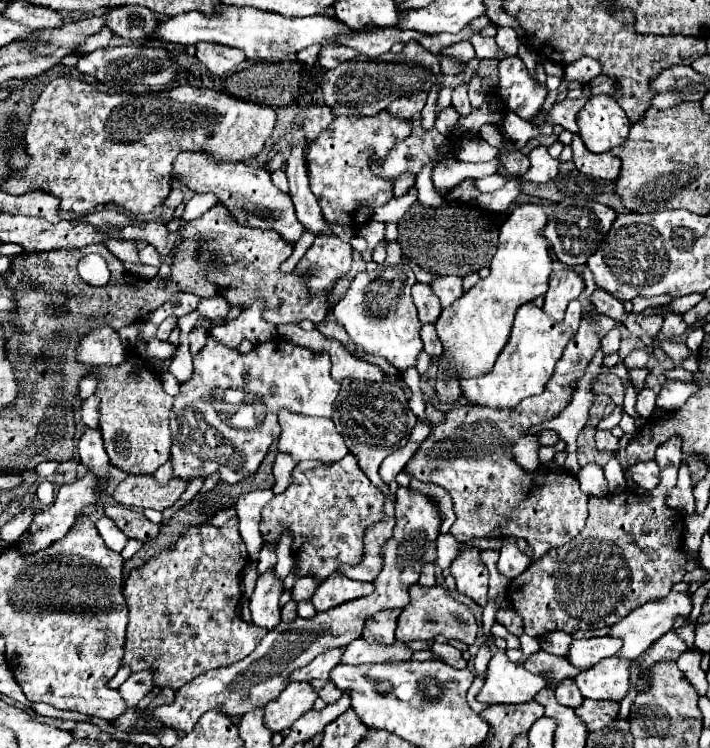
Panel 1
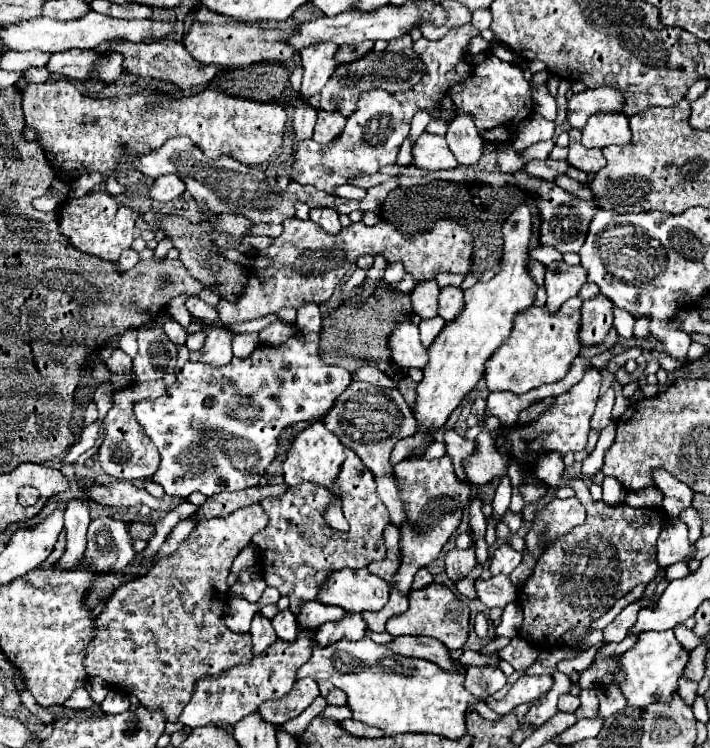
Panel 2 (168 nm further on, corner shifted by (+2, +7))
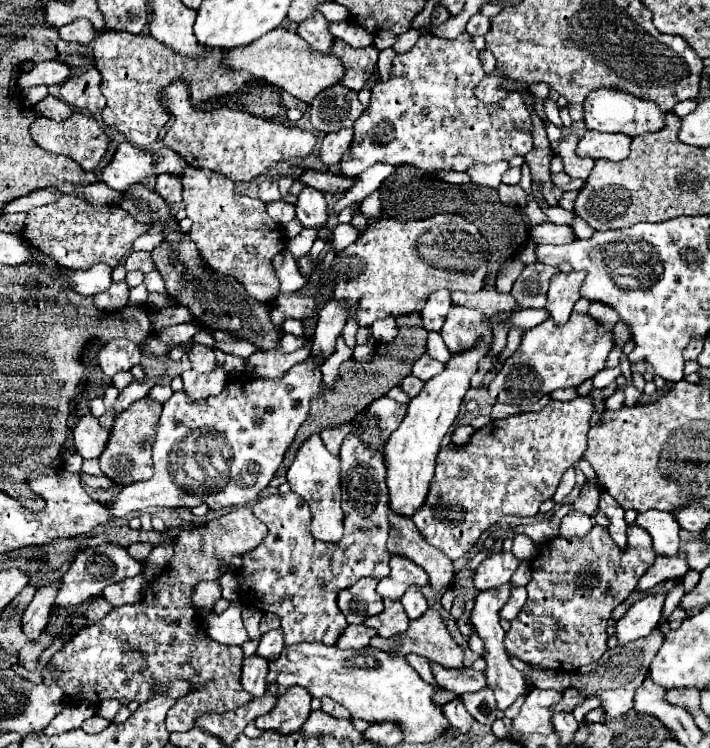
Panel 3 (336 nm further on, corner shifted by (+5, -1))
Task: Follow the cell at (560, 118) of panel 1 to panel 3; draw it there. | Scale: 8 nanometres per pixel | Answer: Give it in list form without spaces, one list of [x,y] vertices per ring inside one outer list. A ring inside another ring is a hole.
[[[598,88],[590,92],[590,96],[584,102],[584,120],[588,124],[588,130],[598,132],[622,132],[630,138],[646,134],[646,132],[658,132],[658,128],[664,128],[666,114],[660,106],[656,106],[650,100],[640,100],[624,90],[618,88]]]

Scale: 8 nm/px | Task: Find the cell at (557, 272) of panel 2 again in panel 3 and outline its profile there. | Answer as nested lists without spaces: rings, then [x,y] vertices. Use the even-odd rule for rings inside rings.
[[[560,272],[550,280],[550,290],[548,290],[548,304],[546,310],[554,318],[556,324],[566,324],[572,306],[580,298],[580,286],[586,278],[586,272]]]

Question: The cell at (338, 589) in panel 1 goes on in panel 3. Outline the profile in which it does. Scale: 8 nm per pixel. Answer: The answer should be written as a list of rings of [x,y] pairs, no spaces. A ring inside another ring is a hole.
[[[360,578],[338,594],[338,606],[348,624],[362,624],[366,618],[382,612],[384,606],[380,594],[376,594],[376,584],[374,578]]]

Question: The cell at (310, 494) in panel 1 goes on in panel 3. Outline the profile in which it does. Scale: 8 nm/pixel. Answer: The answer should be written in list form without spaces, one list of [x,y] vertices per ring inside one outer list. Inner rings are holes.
[[[378,398],[368,406],[368,418],[376,418],[378,420],[378,428],[380,428],[380,444],[364,444],[364,440],[360,438],[358,430],[360,430],[360,422],[354,424],[354,432],[350,432],[344,442],[342,442],[342,450],[340,450],[340,464],[342,464],[342,506],[344,506],[344,536],[338,544],[326,544],[326,542],[318,542],[312,538],[310,534],[310,508],[306,504],[304,498],[296,496],[294,492],[286,492],[286,494],[278,494],[278,496],[268,496],[258,500],[252,506],[252,512],[258,520],[262,520],[268,528],[268,536],[248,554],[242,556],[242,568],[238,578],[238,596],[240,596],[240,604],[242,606],[254,606],[260,612],[272,612],[280,618],[280,630],[284,632],[284,644],[292,646],[298,642],[324,642],[328,646],[334,646],[340,632],[344,632],[344,628],[348,626],[346,618],[342,616],[338,604],[336,604],[336,596],[340,590],[348,588],[350,584],[354,584],[356,580],[364,578],[364,576],[372,576],[376,580],[382,580],[384,576],[388,576],[390,566],[390,552],[386,550],[386,540],[388,540],[388,532],[390,532],[390,522],[388,522],[388,488],[386,488],[386,466],[384,466],[384,458],[382,458],[382,444],[388,440],[390,430],[388,424],[398,426],[400,420],[404,420],[406,416],[406,406],[398,404],[392,398]]]

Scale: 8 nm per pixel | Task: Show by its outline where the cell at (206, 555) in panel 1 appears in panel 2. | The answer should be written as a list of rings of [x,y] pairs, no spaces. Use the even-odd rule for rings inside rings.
[[[259,504],[243,506],[223,518],[201,520],[197,528],[179,544],[179,548],[171,556],[163,558],[161,566],[157,564],[157,570],[161,572],[149,572],[117,588],[107,600],[103,612],[97,616],[95,640],[87,646],[87,674],[91,678],[103,678],[113,688],[135,694],[145,708],[163,708],[165,720],[177,722],[183,706],[191,698],[197,678],[205,674],[221,674],[223,670],[253,658],[251,634],[231,632],[223,620],[223,608],[231,598],[227,576],[235,556],[249,546],[253,534],[265,526],[267,514]]]

